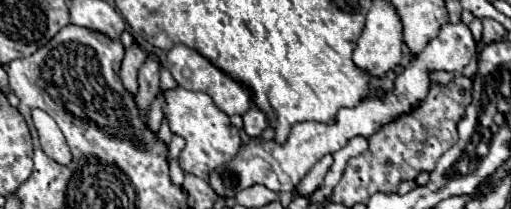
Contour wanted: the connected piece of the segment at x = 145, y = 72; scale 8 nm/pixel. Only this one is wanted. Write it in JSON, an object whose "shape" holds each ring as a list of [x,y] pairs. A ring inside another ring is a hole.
{"shape":[[[147,57],[147,61],[143,63],[143,67],[139,71],[139,93],[135,95],[135,103],[141,109],[143,117],[159,91],[159,69],[161,69],[161,65],[155,59]]]}

